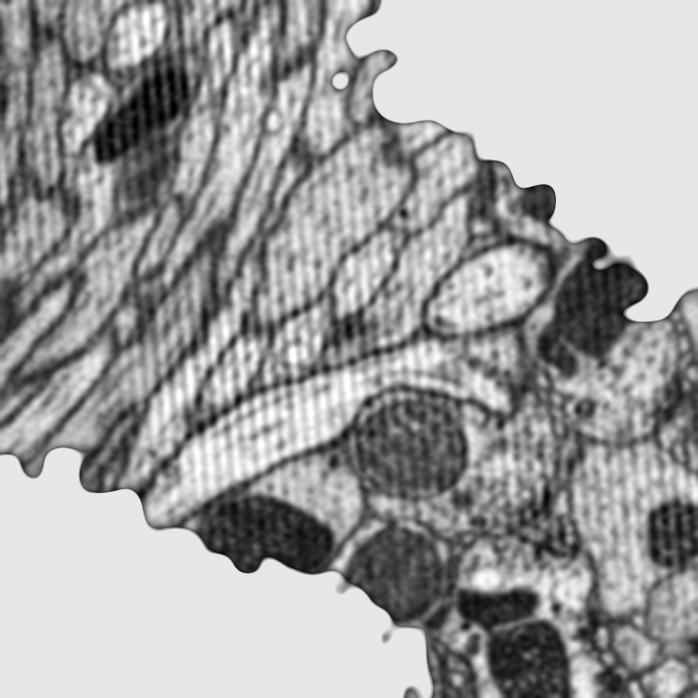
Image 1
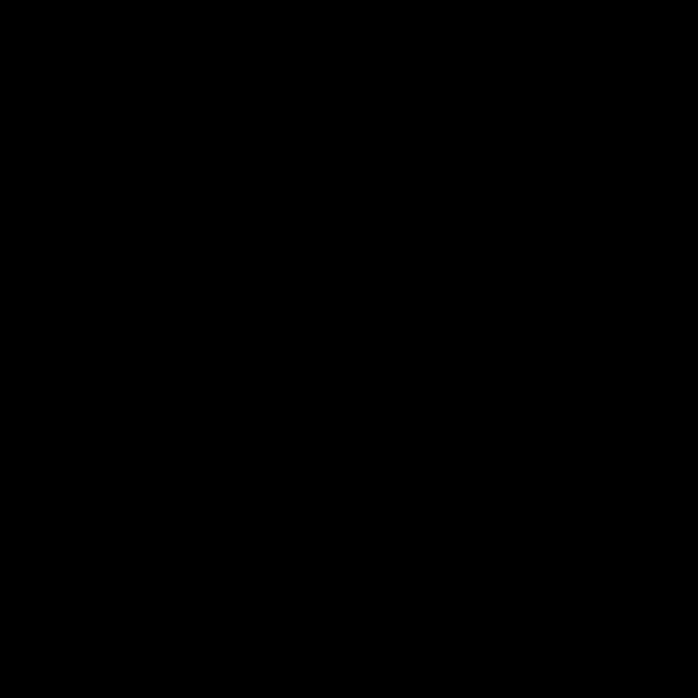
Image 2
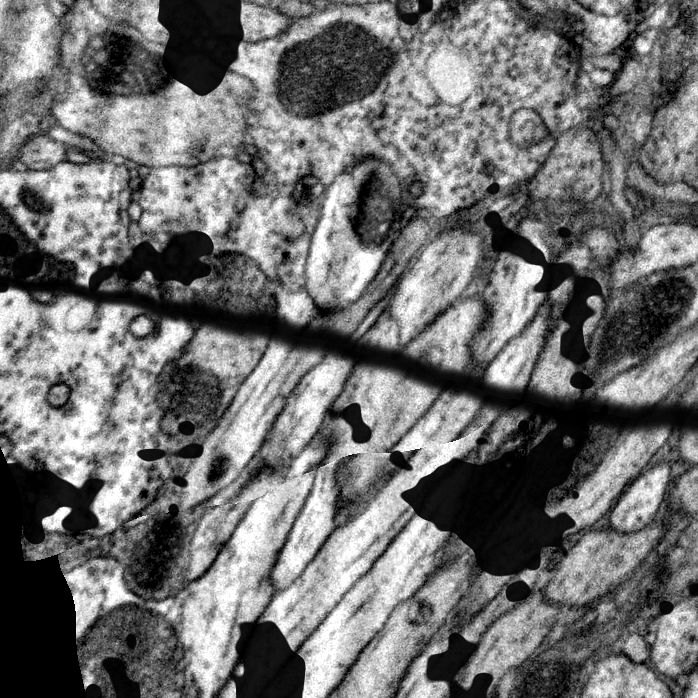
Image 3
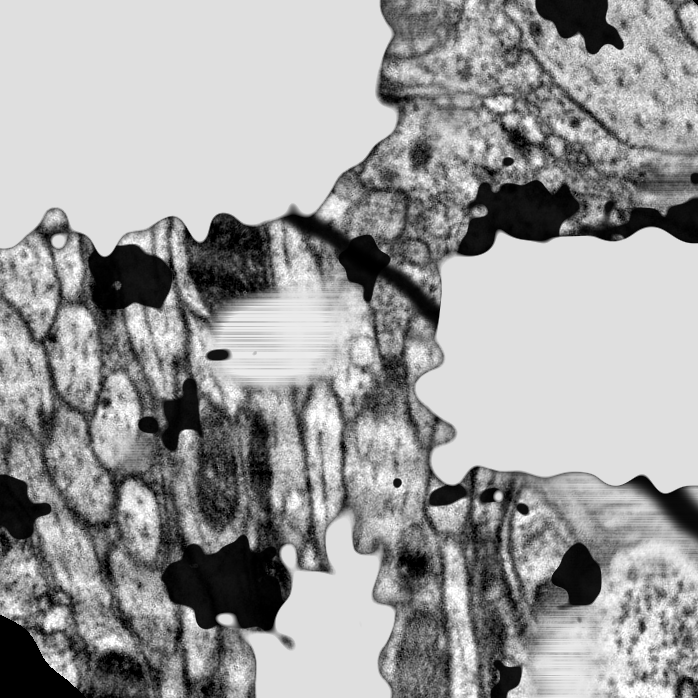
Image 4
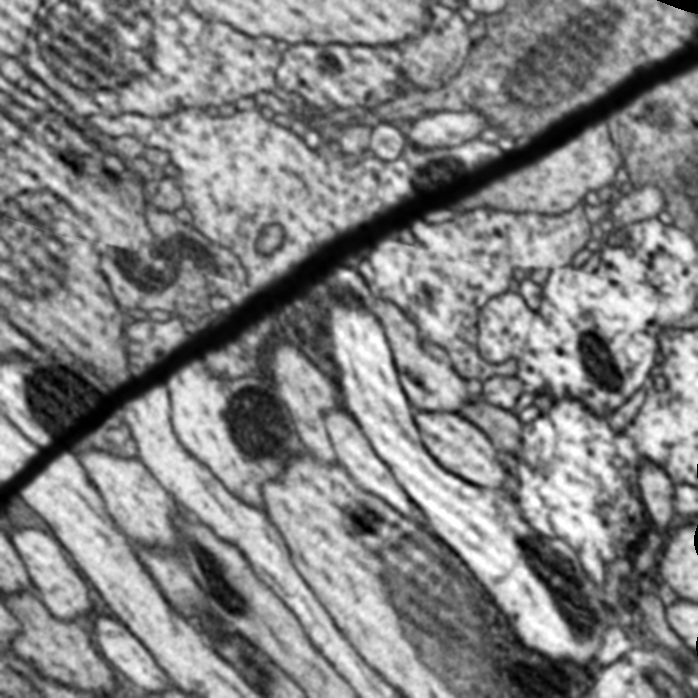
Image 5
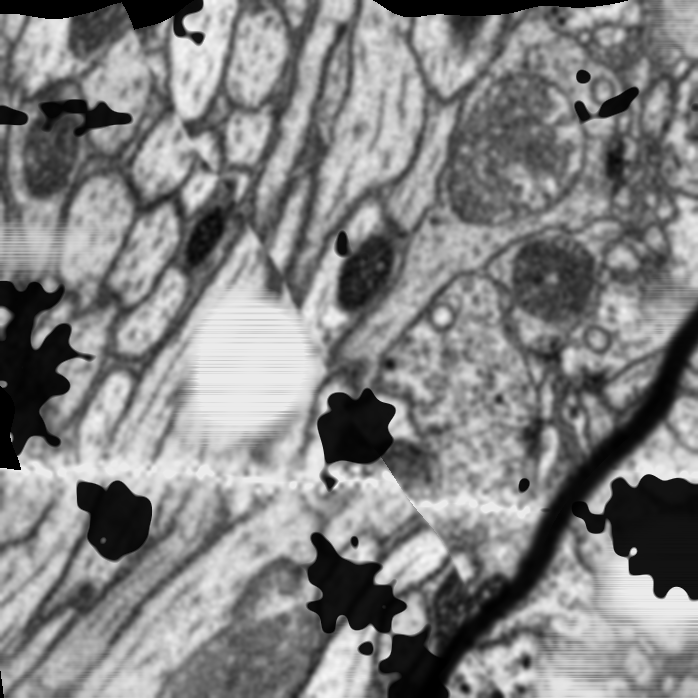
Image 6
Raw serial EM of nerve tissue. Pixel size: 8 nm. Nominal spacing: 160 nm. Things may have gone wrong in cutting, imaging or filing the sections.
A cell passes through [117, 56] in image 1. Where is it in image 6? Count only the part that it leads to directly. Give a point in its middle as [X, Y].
[143, 329]

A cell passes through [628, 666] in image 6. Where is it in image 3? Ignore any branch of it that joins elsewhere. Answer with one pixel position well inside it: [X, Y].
[41, 153]

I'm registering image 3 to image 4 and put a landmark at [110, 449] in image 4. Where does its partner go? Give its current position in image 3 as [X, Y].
[683, 474]

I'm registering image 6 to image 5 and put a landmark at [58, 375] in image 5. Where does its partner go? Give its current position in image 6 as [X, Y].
[407, 223]

